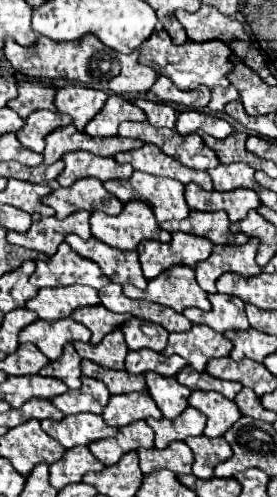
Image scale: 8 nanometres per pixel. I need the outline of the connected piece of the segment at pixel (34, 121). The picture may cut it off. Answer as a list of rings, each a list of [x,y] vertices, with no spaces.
[[[39,110],[39,112],[33,112],[23,128],[17,132],[17,138],[19,142],[33,150],[33,152],[43,152],[45,148],[45,136],[49,132],[53,132],[55,128],[63,126],[61,124],[61,114],[59,112],[51,112],[51,110]]]

